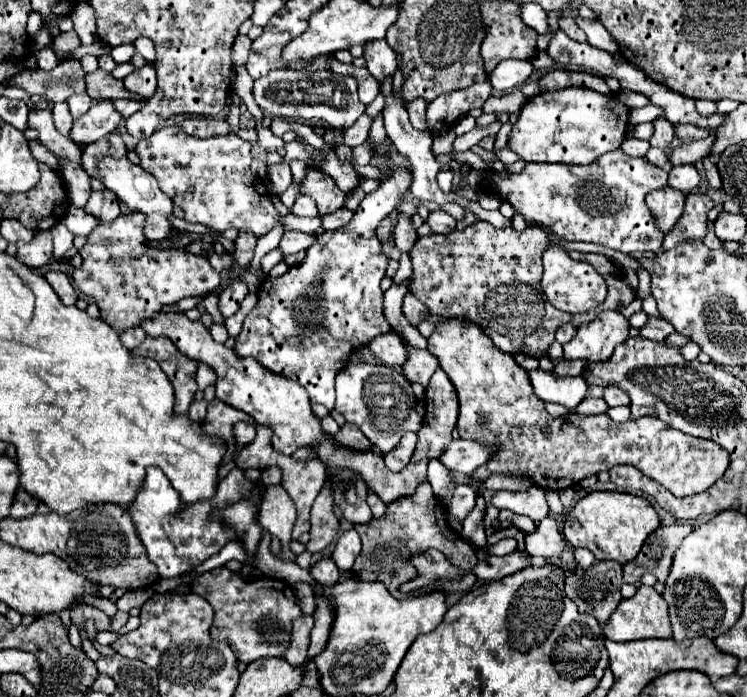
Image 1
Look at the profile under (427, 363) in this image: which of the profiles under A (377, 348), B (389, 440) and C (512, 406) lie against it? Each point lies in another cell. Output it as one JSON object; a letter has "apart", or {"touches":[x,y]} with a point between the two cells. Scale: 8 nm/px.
{"A":{"touches":[405,350]},"B":{"touches":[407,379]},"C":{"touches":[433,356]}}

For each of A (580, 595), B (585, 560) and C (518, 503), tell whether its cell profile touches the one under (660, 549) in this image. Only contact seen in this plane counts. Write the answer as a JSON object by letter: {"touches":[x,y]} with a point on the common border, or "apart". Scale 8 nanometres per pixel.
{"A":{"touches":[622,574]},"B":"apart","C":"apart"}

